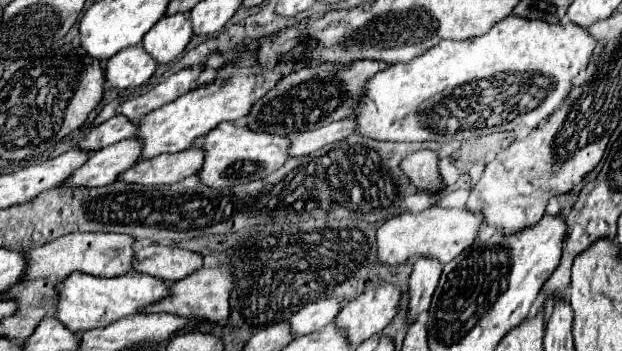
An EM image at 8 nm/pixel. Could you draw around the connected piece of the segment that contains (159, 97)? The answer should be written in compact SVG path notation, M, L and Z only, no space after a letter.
M192 65L192 67L180 69L178 73L170 75L164 83L150 89L148 93L144 93L144 95L140 95L136 99L124 101L118 107L118 113L126 115L126 117L132 117L132 121L138 121L138 119L142 119L142 115L146 115L146 113L174 101L176 97L188 93L202 71L204 71L204 65Z

